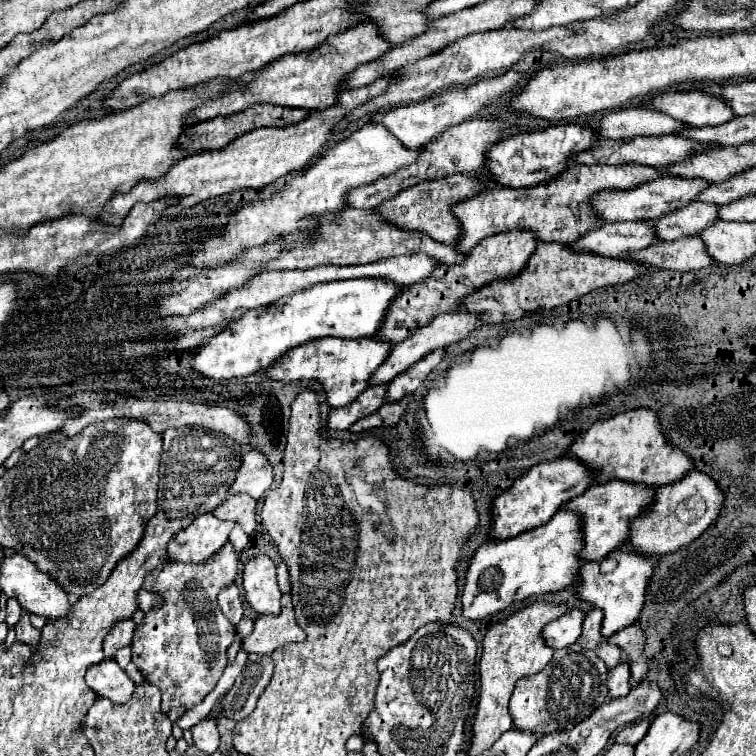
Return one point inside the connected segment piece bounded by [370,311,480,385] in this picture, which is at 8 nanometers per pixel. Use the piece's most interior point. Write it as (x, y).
(443, 330)

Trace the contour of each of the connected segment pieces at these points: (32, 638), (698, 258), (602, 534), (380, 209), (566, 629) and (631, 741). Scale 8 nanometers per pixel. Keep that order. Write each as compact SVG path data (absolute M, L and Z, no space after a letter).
M22 611L20 621L18 621L18 625L16 625L16 641L28 645L32 651L36 651L36 647L38 647L38 643L40 643L40 631L32 627L30 615L28 615L26 611Z
M684 237L684 239L676 239L676 241L658 241L654 245L650 245L648 249L634 251L626 259L642 263L642 265L652 267L652 269L662 269L662 271L696 271L696 269L704 269L704 267L712 265L712 259L708 257L700 237Z
M608 481L604 485L592 485L576 499L570 499L560 509L574 511L580 517L582 533L584 533L584 547L580 551L582 561L600 561L610 551L622 547L630 533L630 521L638 517L646 505L654 499L654 489L646 485L632 485L626 481Z
M450 175L442 177L436 181L424 181L414 187L408 187L406 191L400 191L396 197L380 203L376 207L376 213L388 221L390 225L396 225L400 229L408 231L420 231L430 235L434 241L446 243L446 245L456 245L460 239L460 223L452 215L452 207L468 197L474 197L476 193L484 191L488 187L488 181L484 181L480 175Z
M572 609L568 613L564 613L562 617L558 617L556 621L548 623L542 631L544 643L548 643L548 647L552 647L552 649L570 647L580 637L582 619L584 619L584 613L578 609Z
M638 721L638 723L632 723L630 727L622 729L616 737L616 743L622 743L622 745L636 745L642 741L642 737L646 735L648 731L648 721Z

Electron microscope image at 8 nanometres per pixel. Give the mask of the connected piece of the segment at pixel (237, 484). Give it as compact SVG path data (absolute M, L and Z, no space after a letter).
M250 449L250 451L242 453L242 463L240 463L236 479L230 487L230 493L232 495L246 493L254 501L258 501L270 489L272 481L274 481L274 477L272 477L272 467L270 467L268 459L264 459L264 455L260 451Z

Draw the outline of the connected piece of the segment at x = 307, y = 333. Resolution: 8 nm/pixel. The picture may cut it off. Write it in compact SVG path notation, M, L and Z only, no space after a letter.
M346 279L308 287L300 293L278 299L268 307L244 313L236 323L228 325L210 341L200 343L190 367L202 377L222 381L258 373L270 367L286 351L312 339L374 337L398 291L400 287L396 283L384 283L382 279Z

